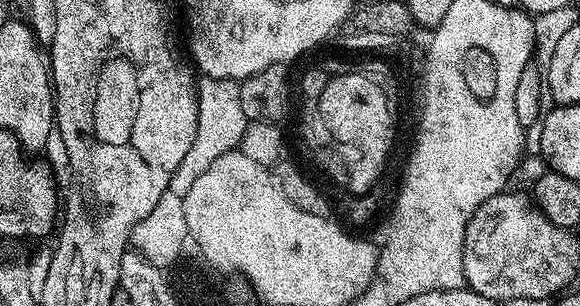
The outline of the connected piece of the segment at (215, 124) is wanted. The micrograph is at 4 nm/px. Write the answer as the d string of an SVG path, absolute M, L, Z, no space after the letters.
M203 77L197 85L197 131L185 159L181 159L177 171L173 171L169 186L171 193L183 198L189 187L193 187L195 180L205 171L209 171L214 161L221 159L221 155L236 152L248 126L245 111L241 111L239 85L225 77Z

